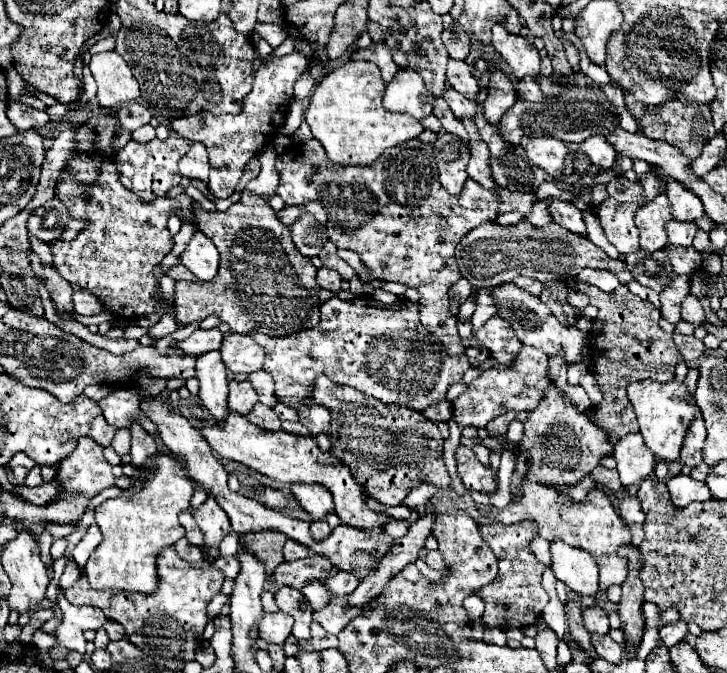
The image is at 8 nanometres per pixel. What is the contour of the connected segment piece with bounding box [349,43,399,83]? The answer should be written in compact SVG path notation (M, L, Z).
M371 43L367 49L353 49L349 59L353 59L353 61L363 59L363 61L375 63L383 73L385 83L391 83L393 75L397 75L397 71L399 71L399 67L393 63L391 51L389 51L389 47L385 47L385 43Z

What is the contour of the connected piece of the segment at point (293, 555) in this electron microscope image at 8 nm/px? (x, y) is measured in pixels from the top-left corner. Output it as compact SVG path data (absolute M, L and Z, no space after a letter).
M287 539L283 553L285 553L287 561L291 561L291 559L305 559L309 555L309 549L301 547L301 543L293 543L291 539Z

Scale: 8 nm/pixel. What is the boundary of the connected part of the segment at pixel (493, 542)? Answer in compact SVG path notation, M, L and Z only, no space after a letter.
M489 523L479 525L481 537L485 543L489 543L491 551L498 558L498 574L493 582L477 591L477 595L485 601L485 613L483 621L489 627L517 627L523 629L527 625L533 625L539 617L543 607L549 603L549 595L545 593L541 585L543 571L547 569L543 563L537 561L537 557L529 551L529 541L537 537L535 523L517 523L517 525L503 525L503 523Z

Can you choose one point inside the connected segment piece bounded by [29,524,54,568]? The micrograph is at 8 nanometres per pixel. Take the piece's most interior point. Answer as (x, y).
(43, 538)

